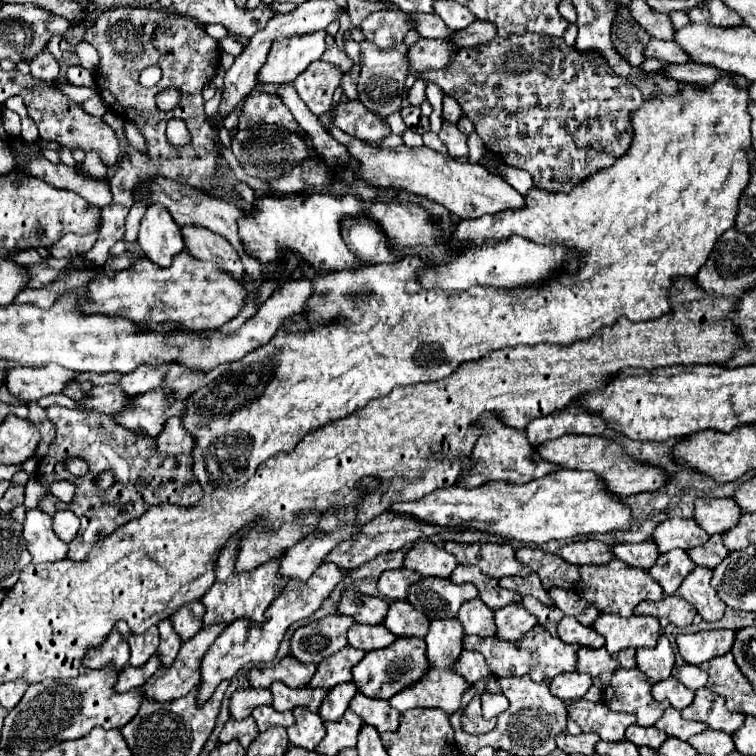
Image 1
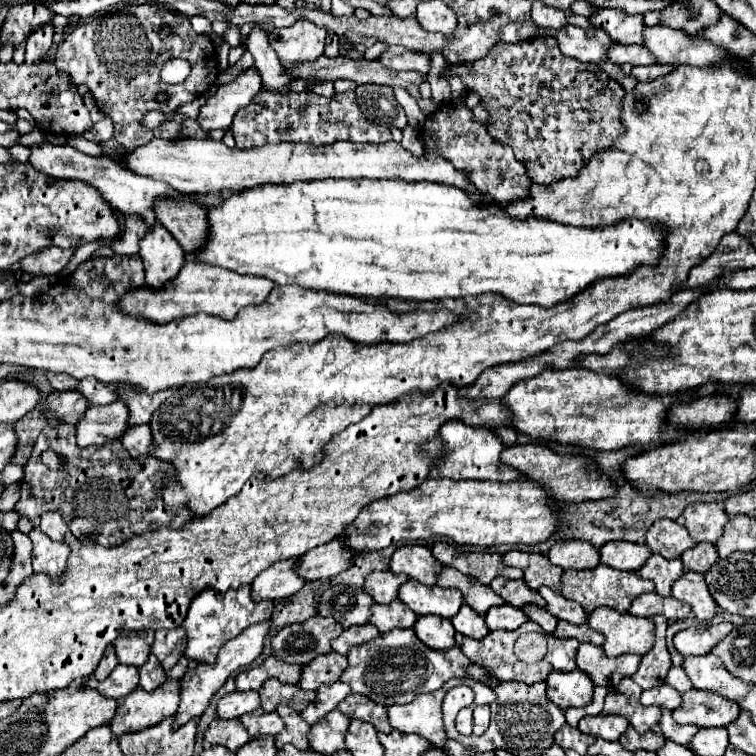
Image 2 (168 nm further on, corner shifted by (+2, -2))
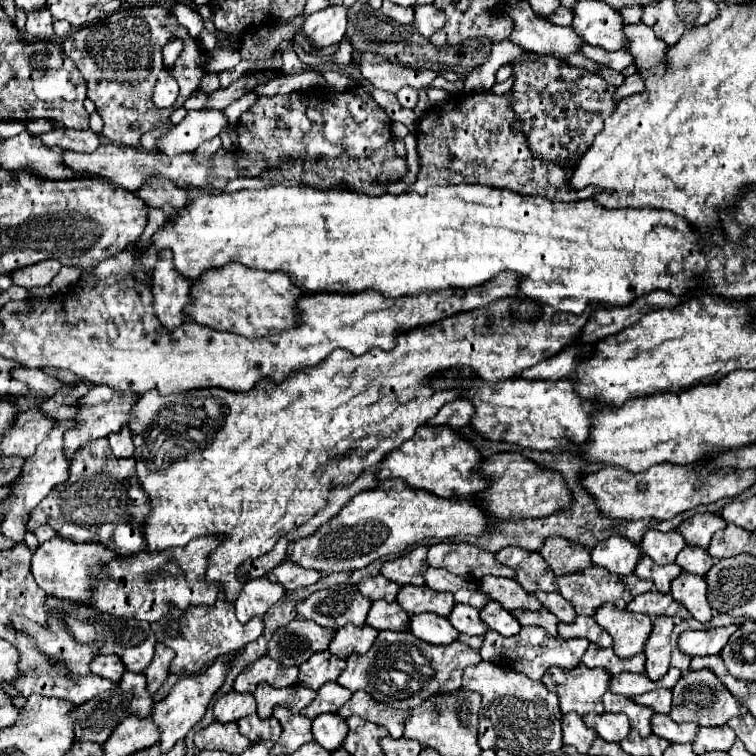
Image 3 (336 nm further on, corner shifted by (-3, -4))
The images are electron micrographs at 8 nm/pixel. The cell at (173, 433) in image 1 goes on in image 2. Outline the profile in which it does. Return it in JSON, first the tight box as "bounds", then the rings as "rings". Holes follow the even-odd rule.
{"bounds":[121,424,153,456],"rings":[[[149,424],[133,426],[133,430],[129,430],[121,442],[125,444],[125,448],[131,456],[149,456],[153,452],[153,448],[151,448],[153,436],[151,436]]]}

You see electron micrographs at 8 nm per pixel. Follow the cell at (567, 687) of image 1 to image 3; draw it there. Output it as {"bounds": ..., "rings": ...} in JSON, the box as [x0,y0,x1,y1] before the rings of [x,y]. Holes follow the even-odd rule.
{"bounds":[542,664,610,716],"rings":[[[578,664],[578,668],[564,670],[564,668],[548,668],[542,676],[544,686],[558,694],[560,710],[576,712],[580,716],[584,714],[604,714],[602,696],[610,688],[610,672],[604,672],[604,668],[588,668],[584,664]]]}

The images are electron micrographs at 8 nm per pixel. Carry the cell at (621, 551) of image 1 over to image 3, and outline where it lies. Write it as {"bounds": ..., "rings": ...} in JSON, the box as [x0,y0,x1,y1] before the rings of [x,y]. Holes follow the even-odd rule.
{"bounds":[590,536,642,574],"rings":[[[610,536],[602,542],[598,542],[592,550],[590,550],[590,558],[592,564],[606,568],[612,574],[632,574],[638,560],[642,558],[642,550],[632,544],[628,538],[624,536]]]}

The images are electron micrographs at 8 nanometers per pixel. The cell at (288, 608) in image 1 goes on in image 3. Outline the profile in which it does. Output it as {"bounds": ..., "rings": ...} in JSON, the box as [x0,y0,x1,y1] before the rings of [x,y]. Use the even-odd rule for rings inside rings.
{"bounds":[150,654,230,752],"rings":[[[230,654],[220,656],[218,660],[214,660],[214,664],[210,664],[210,668],[204,668],[202,672],[198,672],[194,676],[182,676],[172,686],[170,694],[164,700],[160,700],[160,702],[154,704],[150,718],[154,720],[154,724],[160,730],[160,742],[158,742],[160,752],[168,752],[178,740],[182,740],[192,730],[194,724],[198,724],[204,718],[206,708],[208,708],[208,704],[212,700],[212,694],[216,694],[216,690],[222,686],[224,678],[226,678],[226,670],[228,670],[226,662],[228,662],[228,656]]]}

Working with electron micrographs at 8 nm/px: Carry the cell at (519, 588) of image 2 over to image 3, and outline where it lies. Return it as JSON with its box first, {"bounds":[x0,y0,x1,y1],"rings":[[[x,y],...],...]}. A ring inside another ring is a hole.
{"bounds":[478,576,542,612],"rings":[[[484,576],[478,582],[478,588],[490,598],[502,604],[502,608],[506,608],[508,612],[516,610],[516,608],[526,608],[526,610],[538,610],[542,608],[542,604],[528,592],[524,592],[524,588],[512,580],[512,578],[498,578],[498,576]]]}

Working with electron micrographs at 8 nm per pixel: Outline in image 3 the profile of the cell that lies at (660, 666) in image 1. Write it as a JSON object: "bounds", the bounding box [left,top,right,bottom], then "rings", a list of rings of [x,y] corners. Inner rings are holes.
{"bounds":[644,616,672,680],"rings":[[[658,616],[652,620],[650,638],[644,644],[646,654],[646,676],[650,680],[660,680],[670,668],[670,634],[672,634],[672,618]]]}

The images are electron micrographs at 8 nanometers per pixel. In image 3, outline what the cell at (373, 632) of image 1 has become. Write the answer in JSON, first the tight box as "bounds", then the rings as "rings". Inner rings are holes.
{"bounds":[328,624,378,658],"rings":[[[346,624],[346,628],[336,630],[334,640],[330,642],[328,650],[338,658],[346,658],[352,652],[366,654],[370,650],[370,646],[374,644],[376,636],[378,636],[378,630],[374,630],[370,626]]]}

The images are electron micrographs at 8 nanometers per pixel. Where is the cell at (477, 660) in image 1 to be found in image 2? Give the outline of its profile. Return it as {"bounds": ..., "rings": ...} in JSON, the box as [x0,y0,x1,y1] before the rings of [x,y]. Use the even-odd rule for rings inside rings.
{"bounds":[341,630,469,706],"rings":[[[389,630],[379,634],[379,638],[353,646],[347,654],[349,666],[341,674],[341,682],[351,686],[353,694],[363,694],[381,706],[407,704],[417,694],[435,692],[451,678],[467,678],[469,658],[461,652],[459,646],[453,650],[433,650],[425,646],[413,630]]]}

